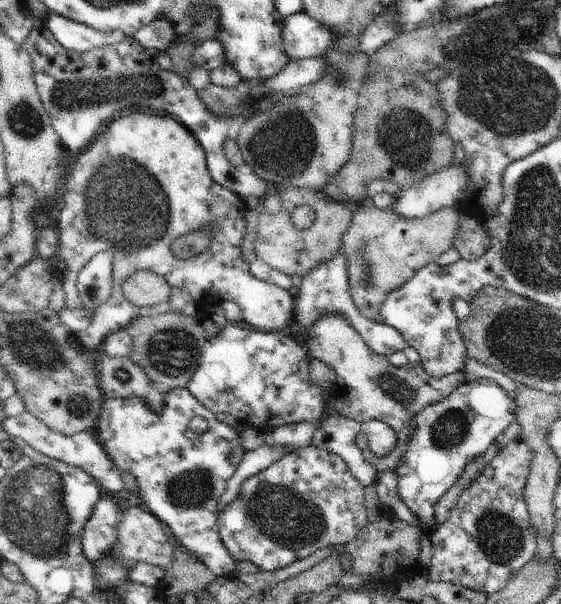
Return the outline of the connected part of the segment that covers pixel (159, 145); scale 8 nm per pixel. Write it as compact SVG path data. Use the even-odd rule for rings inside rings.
M133 112L119 117L75 158L76 161L73 162L67 178L63 178L62 181L64 208L57 223L59 248L56 258L67 263L64 281L59 282L63 285L66 296L66 308L82 308L77 292L77 277L86 264L102 250L113 253L113 290L110 299L97 307L89 328L75 336L82 348L99 352L108 335L124 329L133 319L166 312L181 312L186 304L195 304L202 299L212 299L214 303L234 301L242 310L243 324L263 332L281 331L290 321L294 321L295 298L281 287L254 277L249 270L251 264L242 259L240 245L246 233L244 213L248 210L247 204L237 193L212 179L207 168L204 148L193 134L172 116ZM138 165L144 167L146 173L138 173ZM208 223L215 227L210 247L186 260L173 260L172 243ZM138 270L153 271L166 278L171 289L168 301L149 308L141 308L125 298L122 284Z

